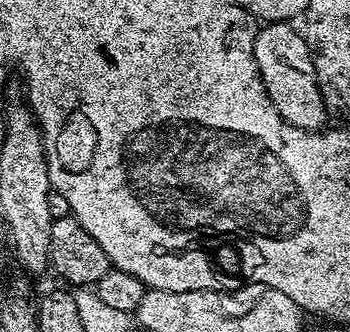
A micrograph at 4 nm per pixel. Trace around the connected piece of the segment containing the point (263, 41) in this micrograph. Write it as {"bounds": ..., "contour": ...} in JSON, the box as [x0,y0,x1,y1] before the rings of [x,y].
{"bounds":[253,21,327,131],"contour":[[[274,21],[258,28],[253,52],[255,63],[261,73],[261,82],[264,83],[283,120],[300,129],[317,131],[326,124],[324,121],[327,106],[321,97],[321,84],[315,75],[305,34],[300,28],[292,29],[291,26],[293,25],[284,21]]]}

